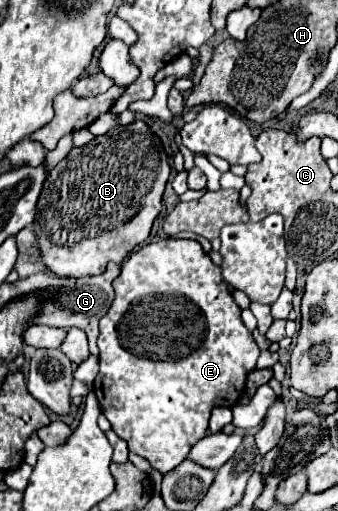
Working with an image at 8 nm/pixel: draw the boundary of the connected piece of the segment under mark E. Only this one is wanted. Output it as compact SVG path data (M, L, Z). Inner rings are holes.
M166 237L166 239L160 239L160 241L154 241L154 243L148 243L148 245L140 247L138 251L134 251L122 263L122 271L114 279L114 291L116 291L116 297L114 297L108 313L100 319L100 335L98 335L100 373L94 379L92 391L96 393L96 397L100 401L102 413L112 423L112 429L118 433L118 437L122 437L128 443L130 451L136 453L136 455L140 455L140 457L144 457L144 459L148 459L150 465L154 469L158 469L160 473L168 473L170 469L174 469L176 465L180 465L188 457L190 449L206 435L210 411L214 407L234 407L242 399L242 395L246 391L248 373L256 369L256 361L258 361L258 355L260 355L260 347L256 345L252 333L246 329L246 325L244 325L244 321L240 317L240 307L234 303L232 293L228 291L226 283L222 281L220 267L216 267L212 263L212 259L204 253L204 249L202 249L202 245L198 241Z

